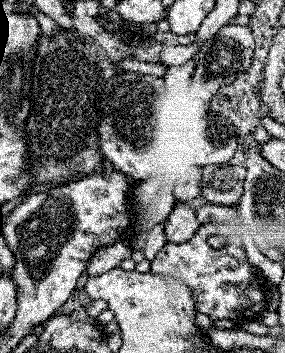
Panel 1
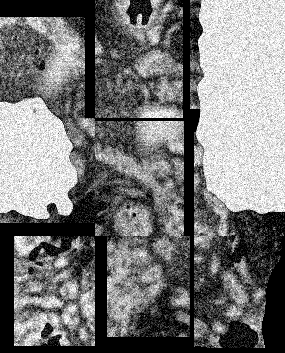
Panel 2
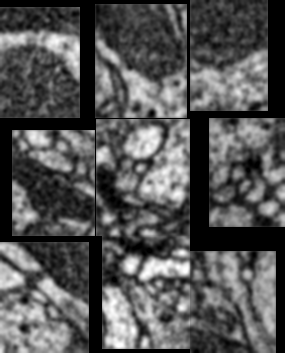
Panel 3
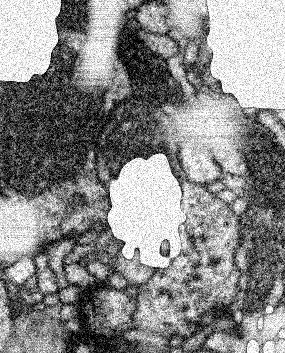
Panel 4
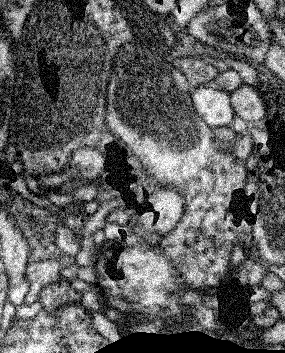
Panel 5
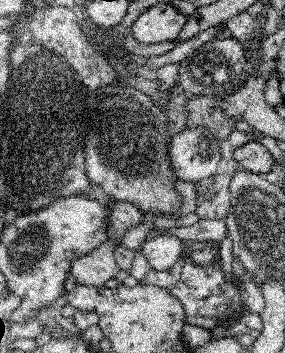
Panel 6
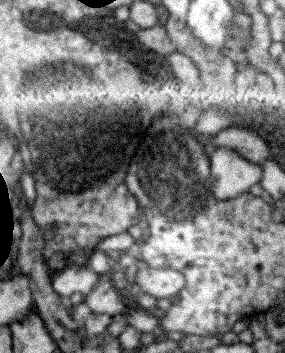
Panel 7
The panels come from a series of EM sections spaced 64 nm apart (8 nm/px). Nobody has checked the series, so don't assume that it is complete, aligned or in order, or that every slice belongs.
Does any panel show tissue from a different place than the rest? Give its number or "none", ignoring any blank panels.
none

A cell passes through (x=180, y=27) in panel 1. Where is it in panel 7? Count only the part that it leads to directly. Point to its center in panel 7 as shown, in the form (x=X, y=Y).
(x=142, y=13)

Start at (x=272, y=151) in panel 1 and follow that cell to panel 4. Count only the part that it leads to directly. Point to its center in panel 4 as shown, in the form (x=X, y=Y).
(x=228, y=157)

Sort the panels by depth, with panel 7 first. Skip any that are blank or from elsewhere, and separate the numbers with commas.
7, 3, 4, 5, 2, 6, 1

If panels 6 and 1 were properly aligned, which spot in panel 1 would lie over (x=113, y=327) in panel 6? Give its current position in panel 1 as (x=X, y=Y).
(x=123, y=311)

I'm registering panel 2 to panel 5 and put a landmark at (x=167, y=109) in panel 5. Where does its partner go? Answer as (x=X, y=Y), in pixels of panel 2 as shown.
(x=130, y=128)

